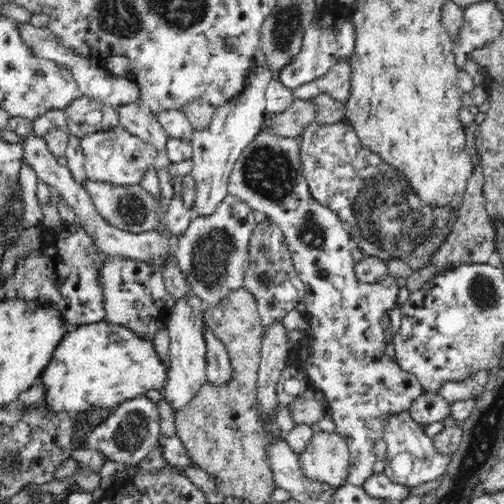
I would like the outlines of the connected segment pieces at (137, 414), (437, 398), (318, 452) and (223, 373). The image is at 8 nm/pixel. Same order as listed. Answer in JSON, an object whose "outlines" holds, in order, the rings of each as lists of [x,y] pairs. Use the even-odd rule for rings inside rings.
{"outlines":[[[[140,395],[120,403],[118,408],[88,435],[87,443],[89,448],[98,448],[114,462],[136,465],[153,450],[160,439],[160,432],[162,428],[158,405],[147,395]]],[[[425,391],[411,405],[411,417],[420,426],[441,422],[448,417],[448,404],[438,392]]],[[[337,432],[311,433],[308,445],[299,454],[299,466],[310,480],[338,488],[346,483],[349,470],[349,449]]],[[[206,328],[207,376],[206,380],[214,387],[229,385],[235,377],[235,370],[224,343],[208,328]]]]}

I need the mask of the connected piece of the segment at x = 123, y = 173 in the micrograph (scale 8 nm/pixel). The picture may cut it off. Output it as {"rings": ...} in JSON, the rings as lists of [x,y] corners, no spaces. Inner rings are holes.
{"rings":[[[120,126],[108,132],[95,132],[81,137],[84,170],[94,180],[107,180],[114,184],[139,184],[146,166],[153,166],[154,149]]]}

